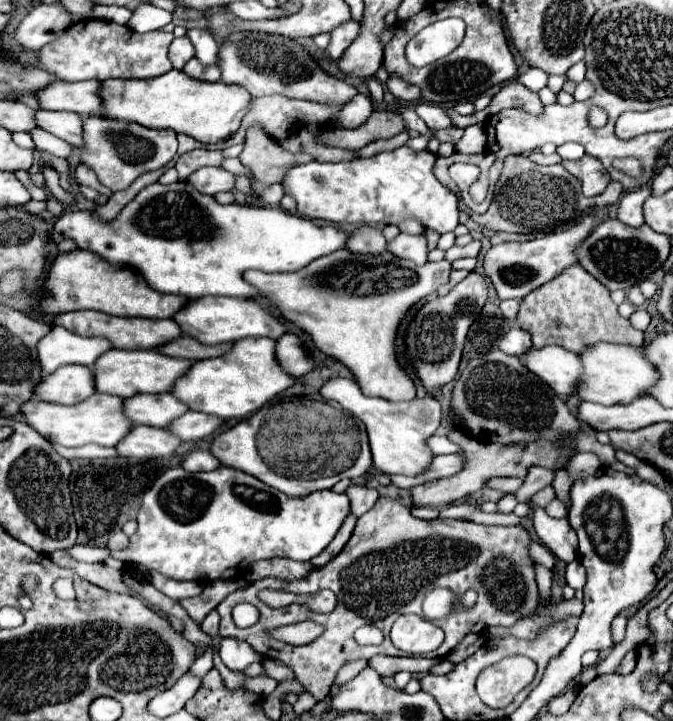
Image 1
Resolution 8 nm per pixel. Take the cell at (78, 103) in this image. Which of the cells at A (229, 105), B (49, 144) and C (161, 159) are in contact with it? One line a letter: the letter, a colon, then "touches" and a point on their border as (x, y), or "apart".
A: touches (103, 98)
B: apart
C: touches (93, 115)

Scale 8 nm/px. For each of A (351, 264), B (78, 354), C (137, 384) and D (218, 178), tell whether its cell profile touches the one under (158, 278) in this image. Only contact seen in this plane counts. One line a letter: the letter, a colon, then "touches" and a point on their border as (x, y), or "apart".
A: touches (283, 271)
B: apart
C: apart
D: touches (199, 189)

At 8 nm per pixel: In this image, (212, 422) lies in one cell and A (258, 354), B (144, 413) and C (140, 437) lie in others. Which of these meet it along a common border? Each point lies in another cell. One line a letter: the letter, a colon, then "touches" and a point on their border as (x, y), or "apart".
A: touches (208, 413)
B: touches (177, 418)
C: touches (175, 434)

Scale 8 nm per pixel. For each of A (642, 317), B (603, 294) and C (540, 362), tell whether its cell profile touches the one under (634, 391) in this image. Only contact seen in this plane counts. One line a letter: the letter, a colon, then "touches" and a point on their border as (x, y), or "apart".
A: apart
B: touches (611, 342)
C: touches (582, 374)

